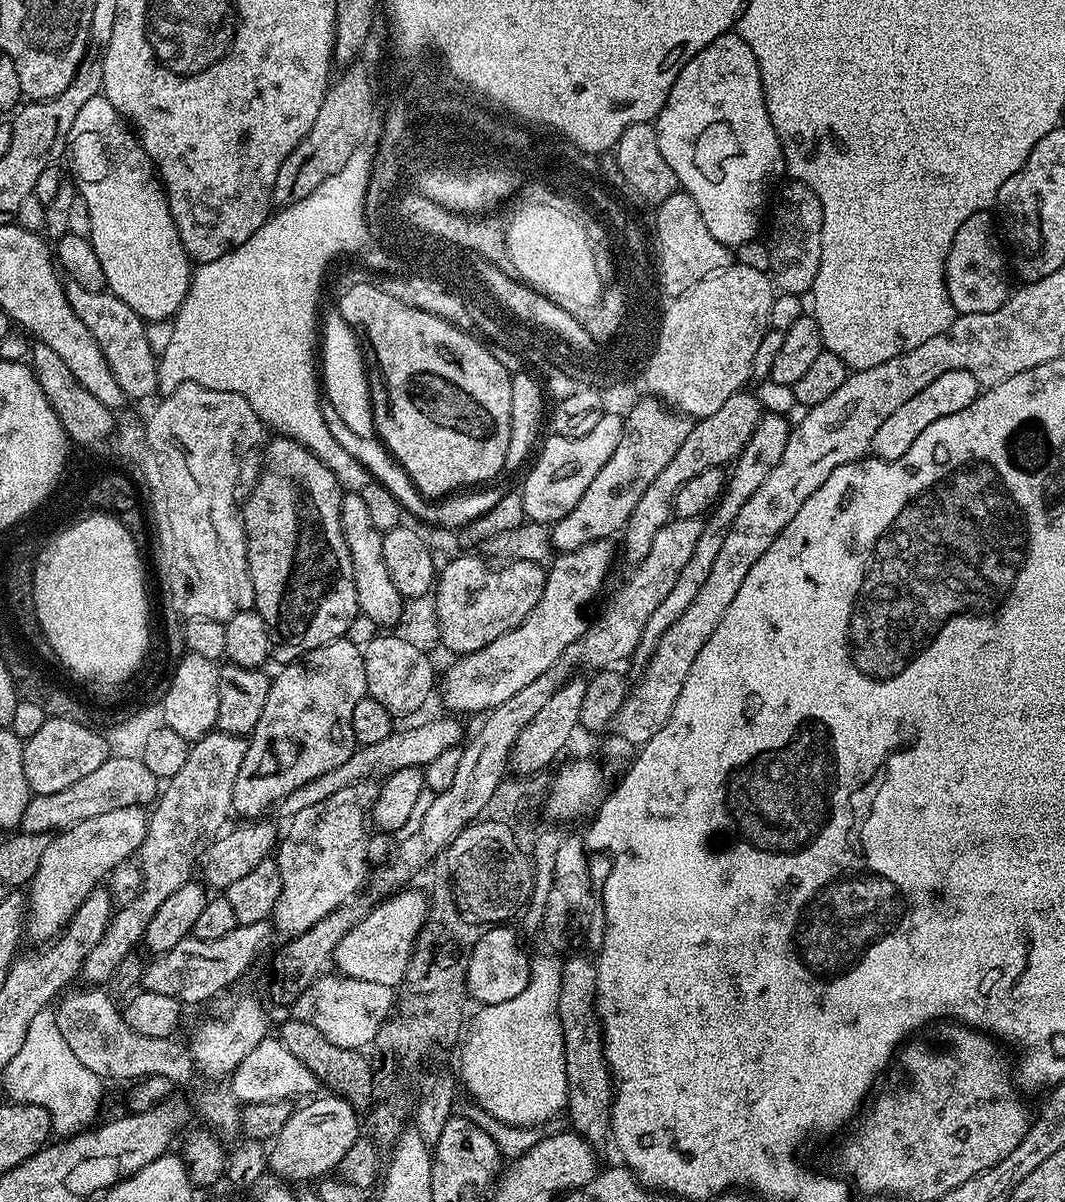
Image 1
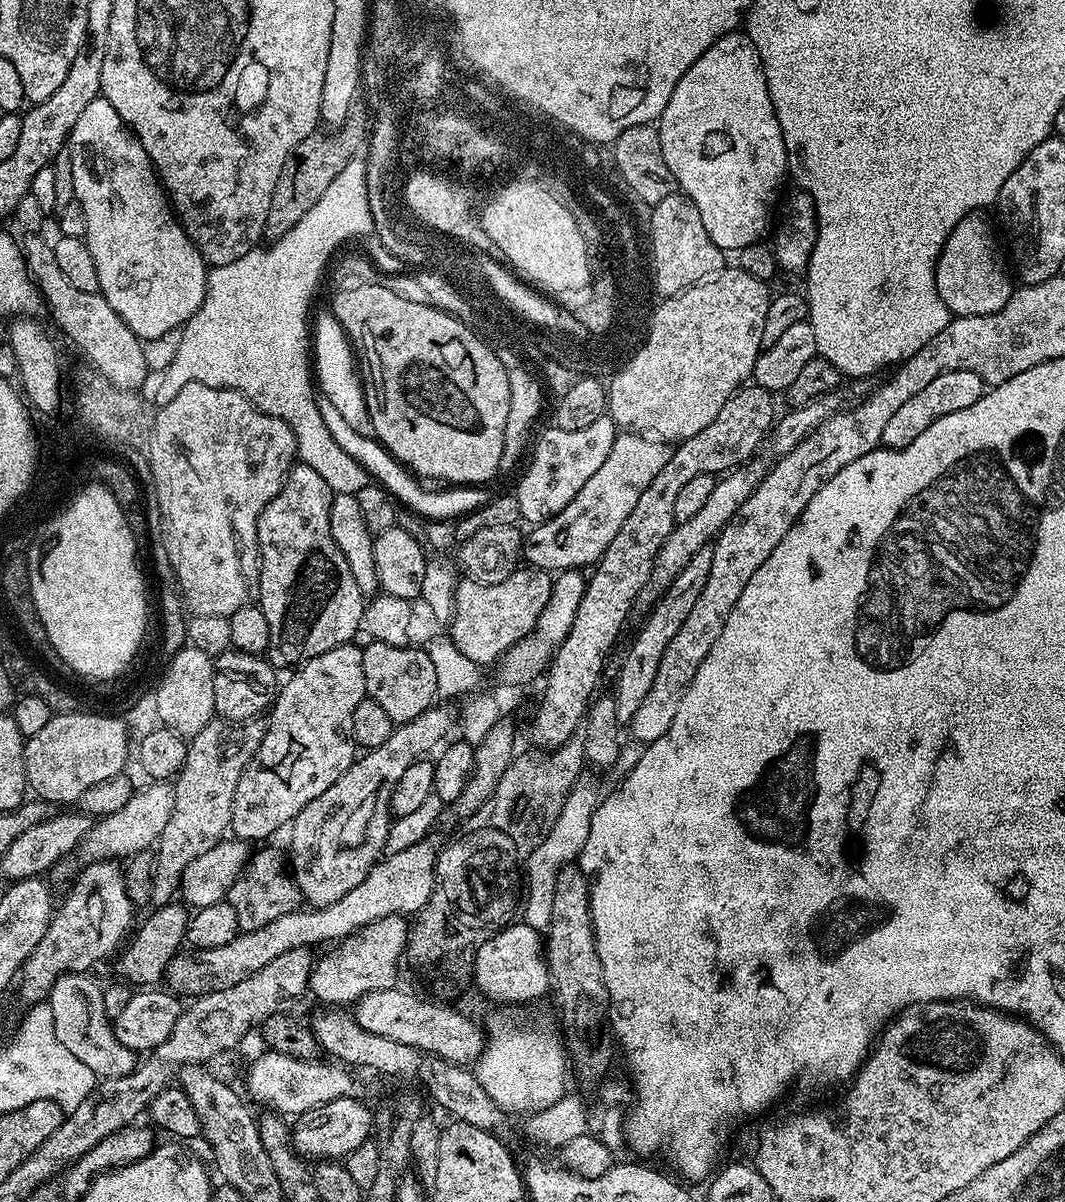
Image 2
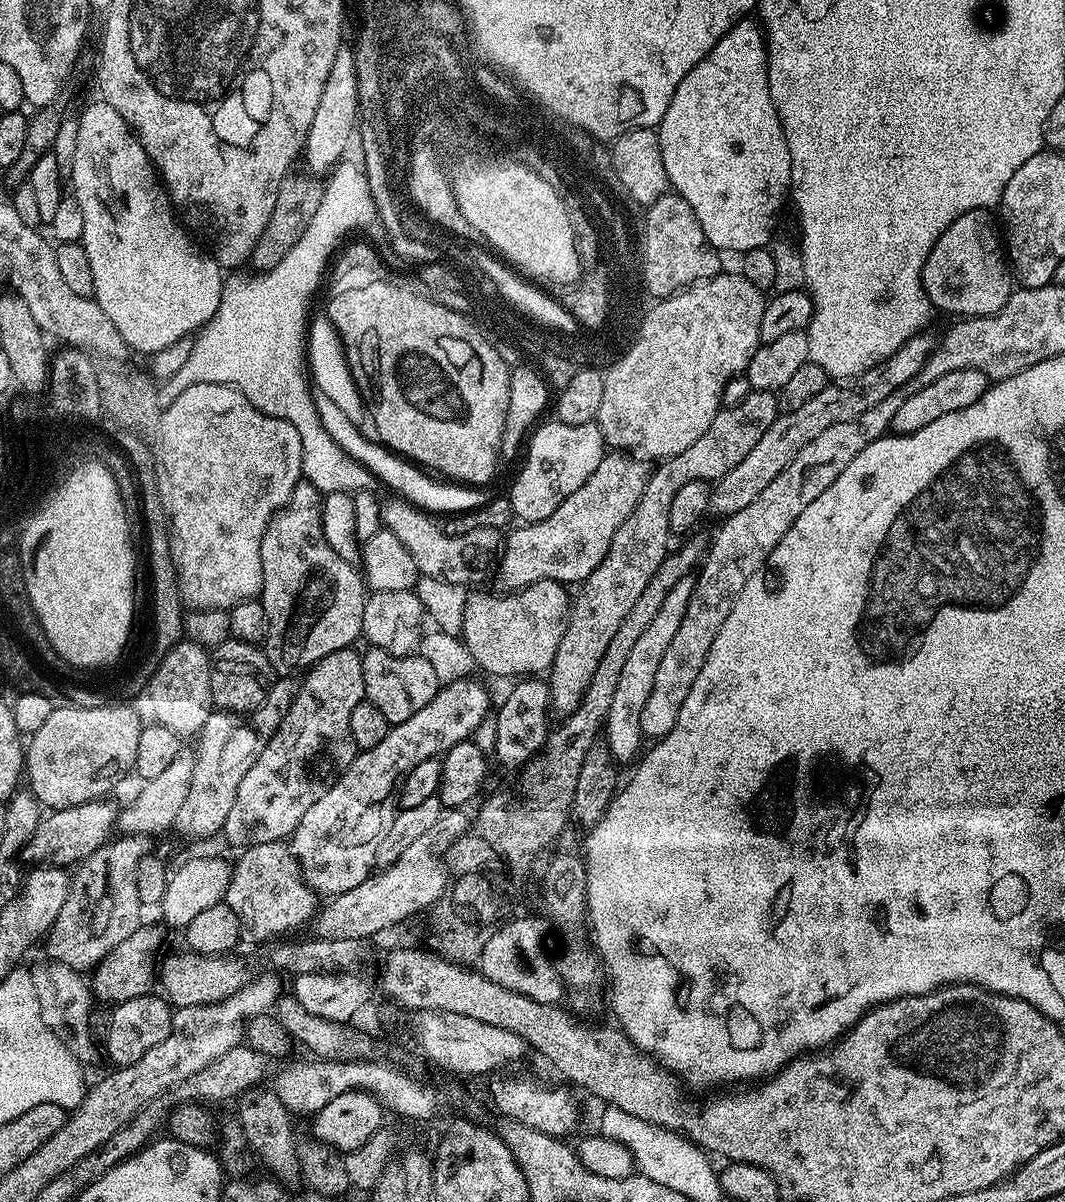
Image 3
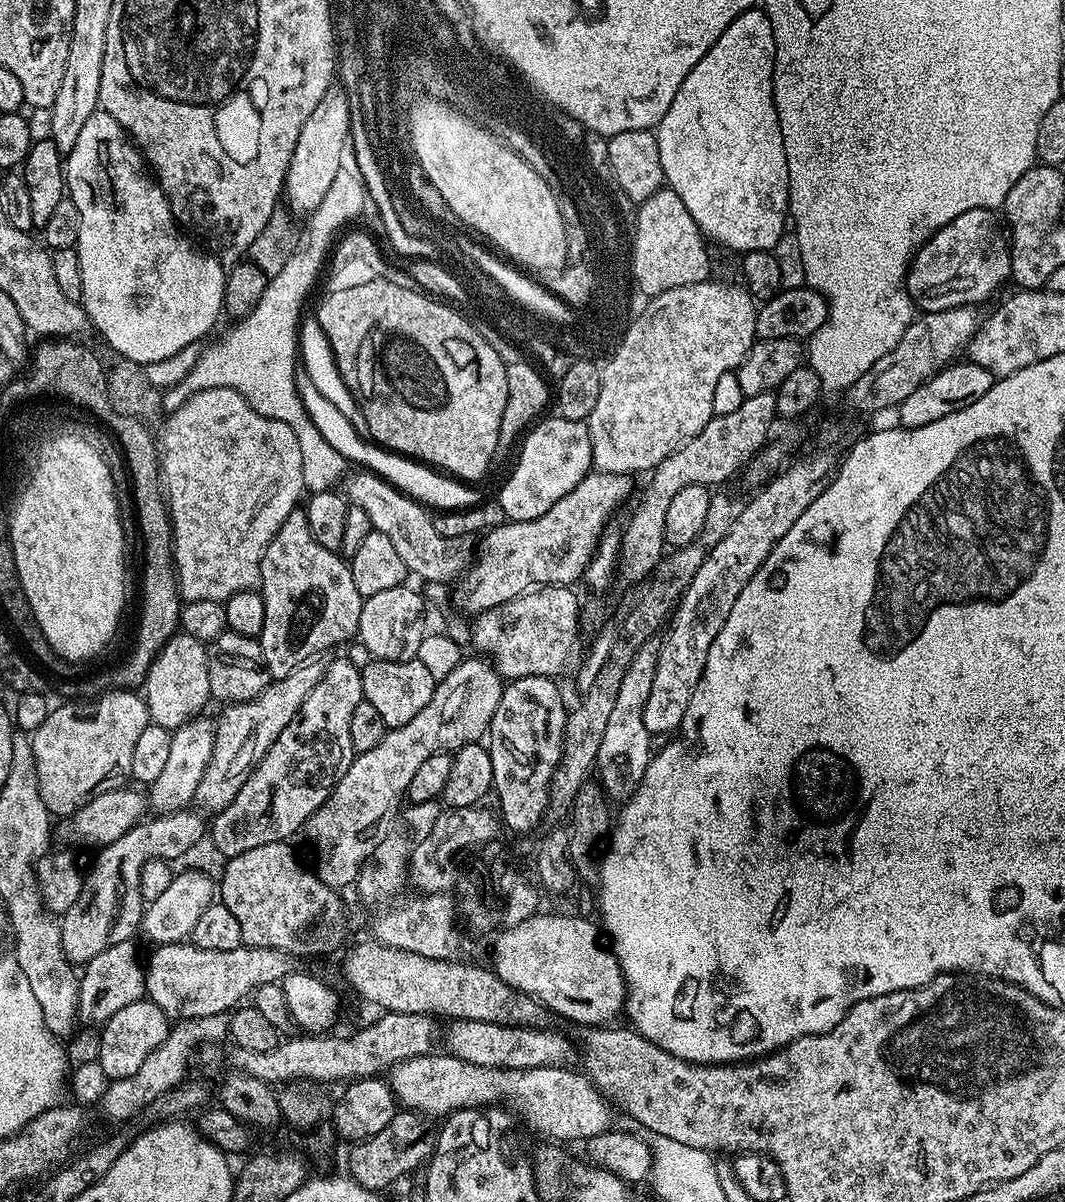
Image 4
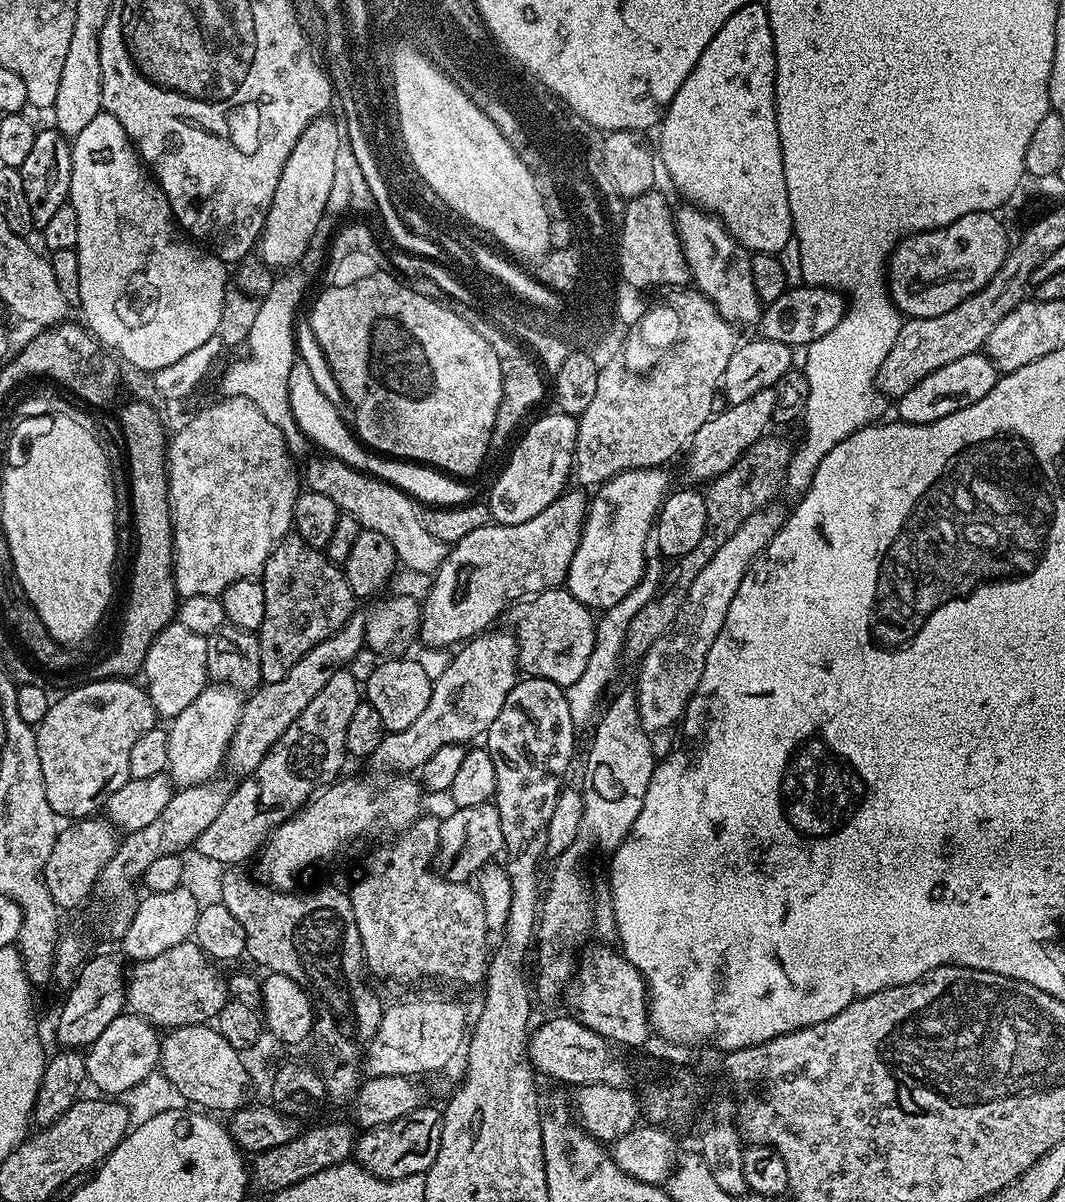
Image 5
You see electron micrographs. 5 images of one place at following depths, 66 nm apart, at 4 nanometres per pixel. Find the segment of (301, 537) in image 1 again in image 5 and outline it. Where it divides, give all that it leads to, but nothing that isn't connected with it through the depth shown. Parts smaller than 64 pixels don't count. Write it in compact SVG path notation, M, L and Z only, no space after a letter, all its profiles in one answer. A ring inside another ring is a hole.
M295 534L285 536L273 548L264 567L262 583L266 594L266 618L262 618L258 635L262 654L262 681L269 684L282 682L282 678L286 678L290 666L294 666L298 658L314 650L318 642L333 636L354 615L352 608L354 597L343 571L337 565L330 563L321 549L306 546L306 542L302 542L302 538Z

